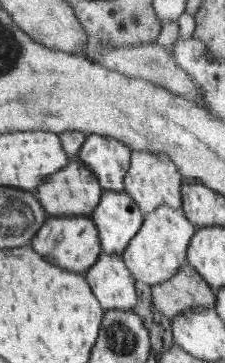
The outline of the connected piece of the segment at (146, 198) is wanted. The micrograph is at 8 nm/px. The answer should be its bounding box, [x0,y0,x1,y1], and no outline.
[125,150,183,214]

